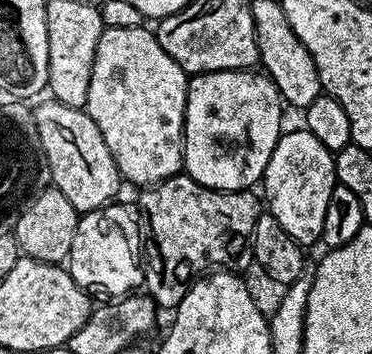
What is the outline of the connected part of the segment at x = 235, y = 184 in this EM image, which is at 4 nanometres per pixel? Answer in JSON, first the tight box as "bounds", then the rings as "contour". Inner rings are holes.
{"bounds":[183,69,285,191],"contour":[[[240,69],[194,76],[189,83],[187,116],[183,122],[183,166],[186,174],[214,191],[246,191],[254,188],[262,180],[269,157],[279,140],[284,126],[283,110],[285,104],[279,98],[279,90],[266,73]]]}

